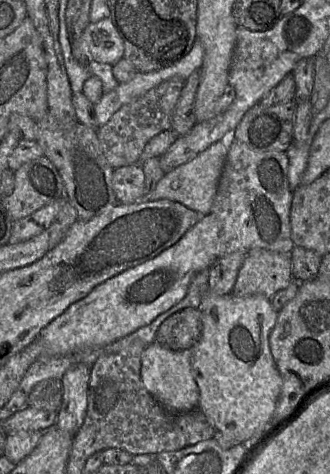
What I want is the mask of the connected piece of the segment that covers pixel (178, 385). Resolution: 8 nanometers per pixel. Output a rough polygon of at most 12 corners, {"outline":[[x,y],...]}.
{"outline":[[154,341],[141,381],[169,412],[198,409],[190,350]]}

